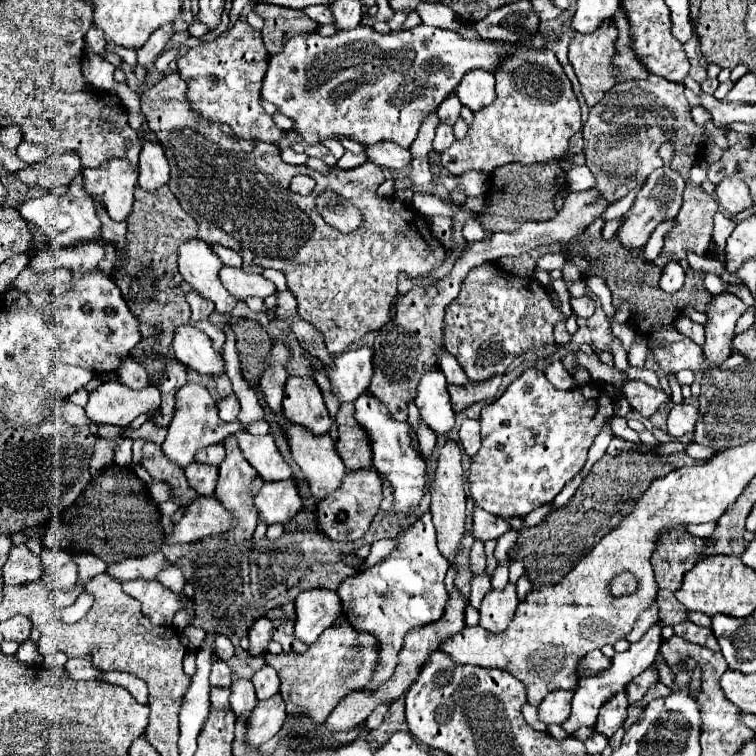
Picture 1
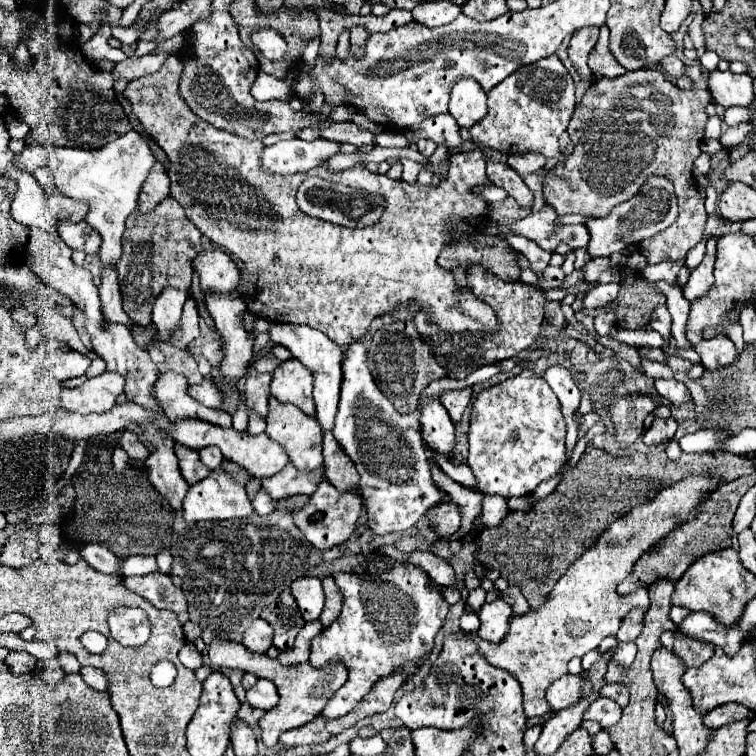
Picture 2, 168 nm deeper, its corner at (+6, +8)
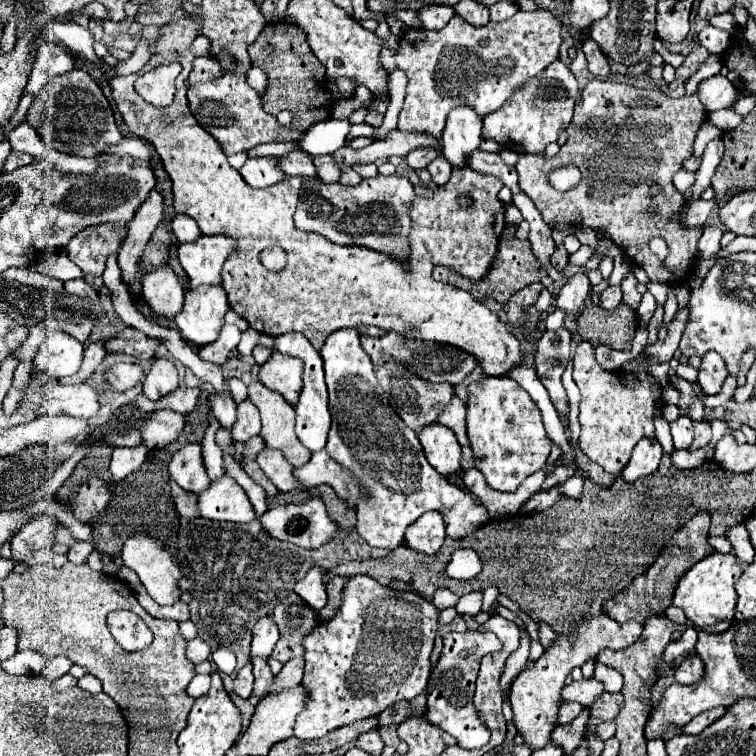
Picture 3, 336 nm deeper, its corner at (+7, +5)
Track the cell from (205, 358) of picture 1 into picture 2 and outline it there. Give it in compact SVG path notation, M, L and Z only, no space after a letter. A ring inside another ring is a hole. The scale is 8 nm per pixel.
M165 288L159 296L159 300L155 302L153 308L153 324L159 332L159 342L167 344L179 328L179 320L181 320L181 310L183 304L187 300L187 292L179 292L175 288Z

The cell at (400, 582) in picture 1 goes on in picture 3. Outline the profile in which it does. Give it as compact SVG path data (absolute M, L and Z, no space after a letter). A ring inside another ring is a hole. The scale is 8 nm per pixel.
M366 575L350 577L342 591L342 607L330 621L318 623L304 639L304 677L306 705L296 717L294 737L298 739L320 739L326 733L344 727L348 723L380 715L384 709L398 701L412 701L428 685L430 675L430 653L434 647L434 635L438 629L438 609L416 593L398 593Z

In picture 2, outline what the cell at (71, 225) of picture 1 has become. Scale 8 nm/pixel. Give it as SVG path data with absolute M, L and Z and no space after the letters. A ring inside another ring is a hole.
M67 218L59 220L59 234L61 240L73 248L73 250L83 250L87 254L97 254L101 246L101 236L95 228L91 228L87 222L71 222Z

